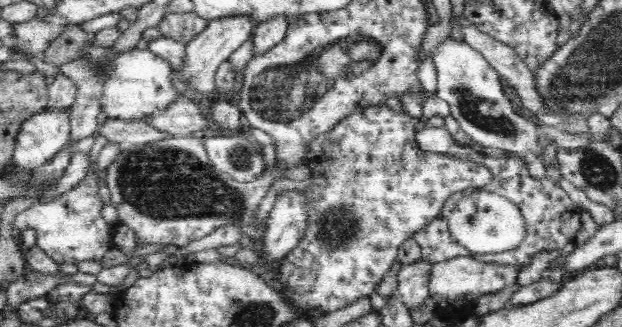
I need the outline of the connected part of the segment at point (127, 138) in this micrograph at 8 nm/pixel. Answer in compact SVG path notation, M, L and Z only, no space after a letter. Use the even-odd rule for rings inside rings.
M108 118L97 128L98 135L105 137L108 142L116 141L128 146L152 143L162 140L166 136L172 136L158 132L141 121L125 121L124 119Z

